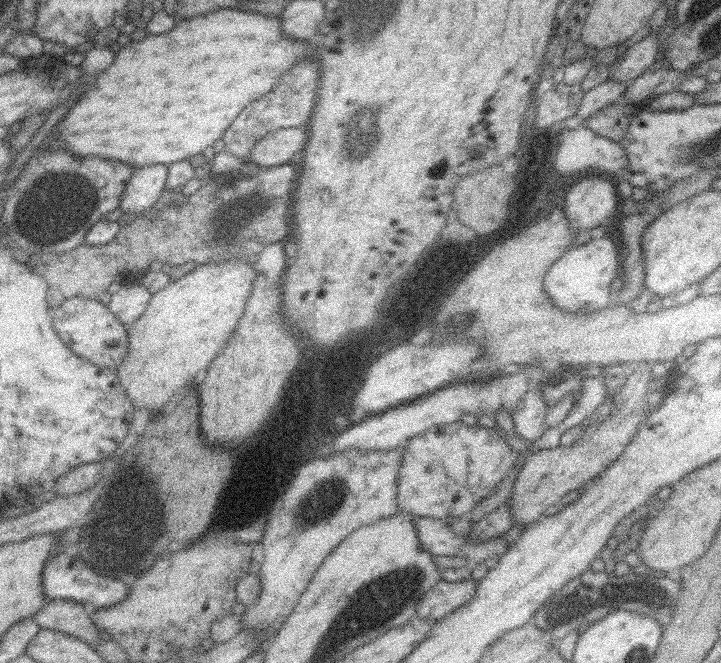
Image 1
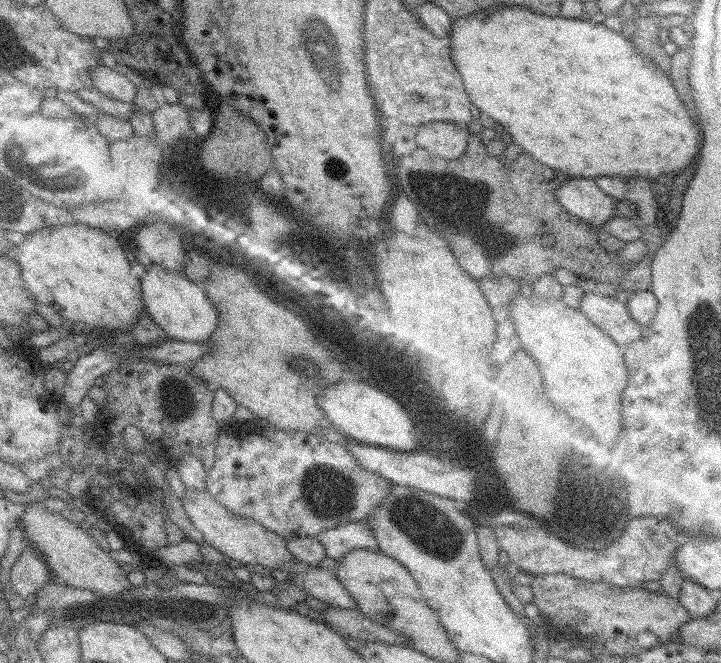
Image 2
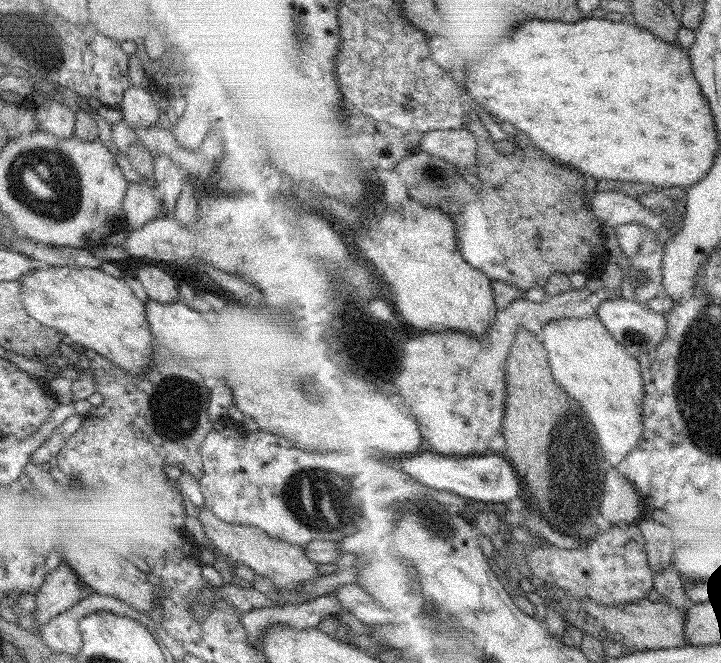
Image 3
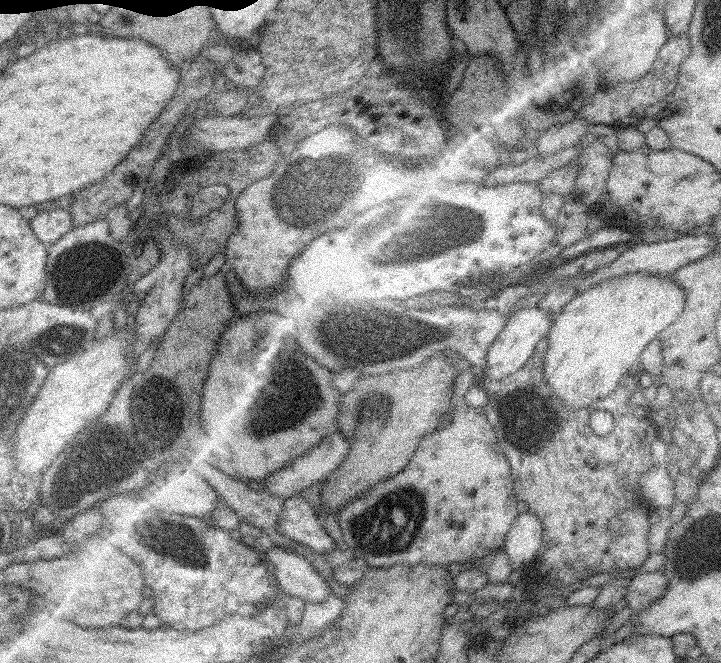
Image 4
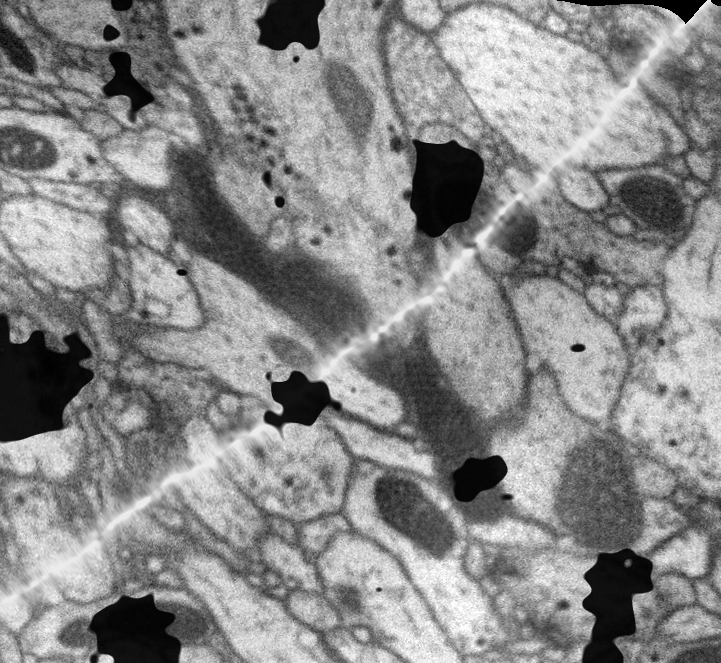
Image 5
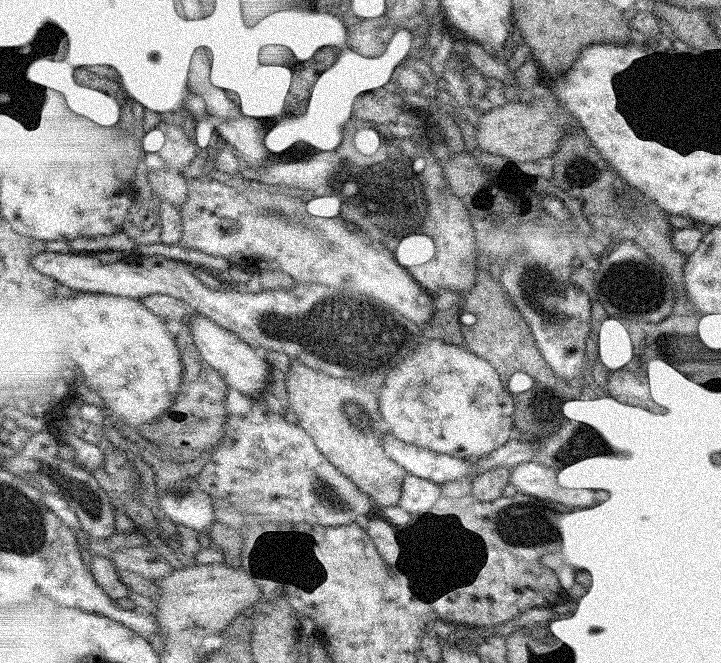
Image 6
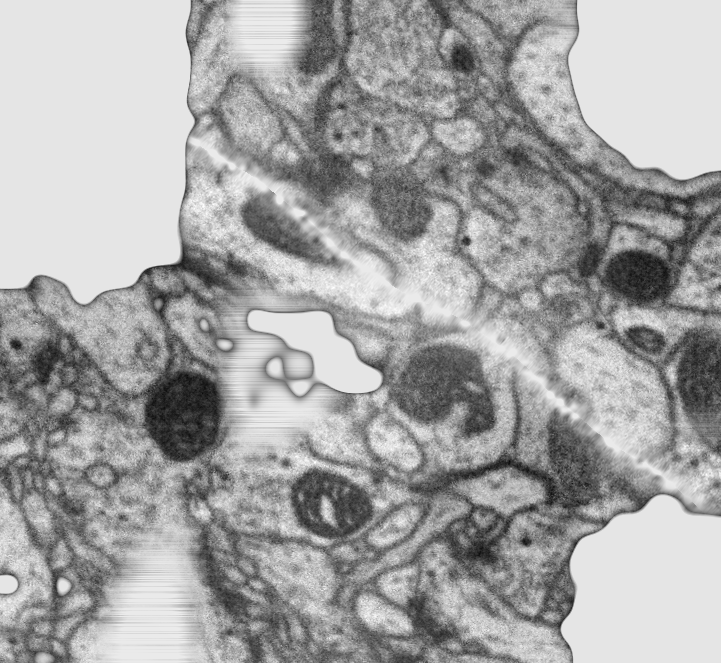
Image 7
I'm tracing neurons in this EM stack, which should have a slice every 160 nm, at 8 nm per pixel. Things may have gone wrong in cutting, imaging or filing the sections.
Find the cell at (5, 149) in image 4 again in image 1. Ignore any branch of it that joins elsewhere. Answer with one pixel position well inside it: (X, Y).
(161, 101)

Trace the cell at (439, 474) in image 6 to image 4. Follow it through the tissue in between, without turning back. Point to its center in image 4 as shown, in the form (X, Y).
(316, 467)

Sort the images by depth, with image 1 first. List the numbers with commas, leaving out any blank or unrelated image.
1, 5, 2, 3, 7, 4, 6

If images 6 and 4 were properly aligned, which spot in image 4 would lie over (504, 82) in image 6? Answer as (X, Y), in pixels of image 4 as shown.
(208, 89)

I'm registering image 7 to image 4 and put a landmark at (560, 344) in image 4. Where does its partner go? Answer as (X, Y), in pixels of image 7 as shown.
(163, 343)

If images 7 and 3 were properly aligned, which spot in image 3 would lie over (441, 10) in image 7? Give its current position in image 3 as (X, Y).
(432, 25)

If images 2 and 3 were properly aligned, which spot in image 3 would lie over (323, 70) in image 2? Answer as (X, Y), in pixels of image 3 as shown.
(307, 76)

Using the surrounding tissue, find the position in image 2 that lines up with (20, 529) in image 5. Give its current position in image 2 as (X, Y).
(20, 511)

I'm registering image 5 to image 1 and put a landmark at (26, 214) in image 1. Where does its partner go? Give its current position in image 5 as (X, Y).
(681, 205)

